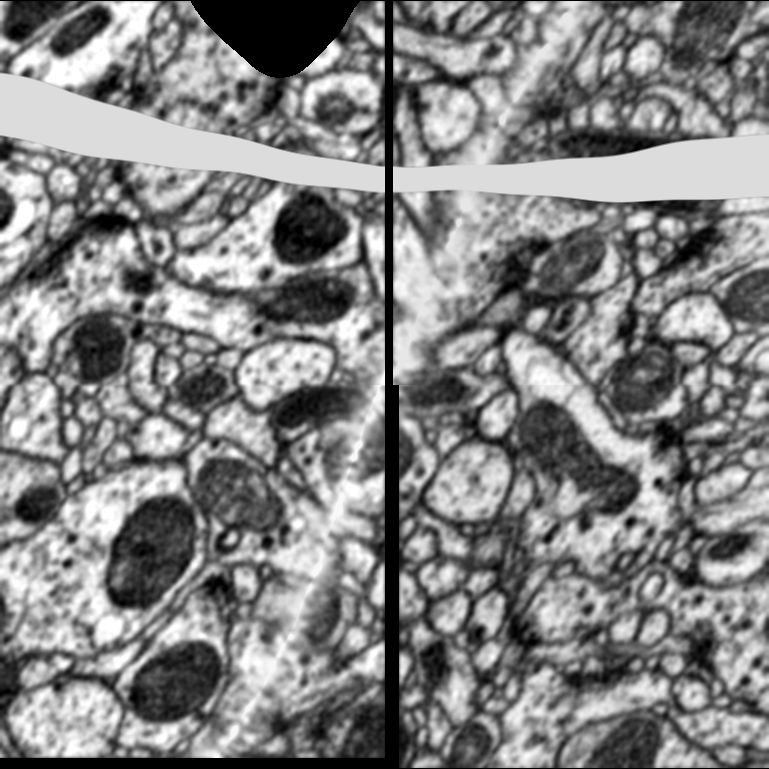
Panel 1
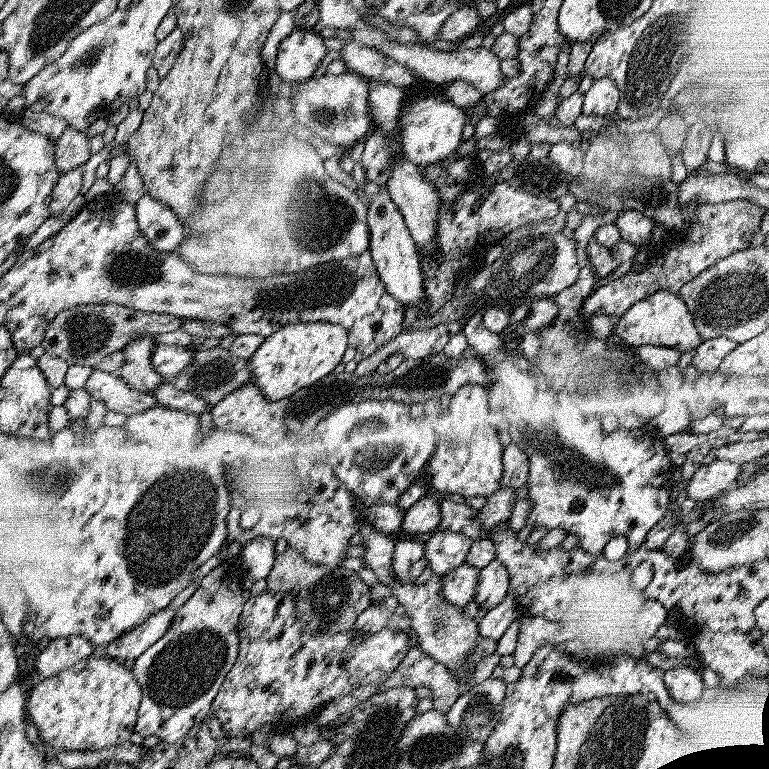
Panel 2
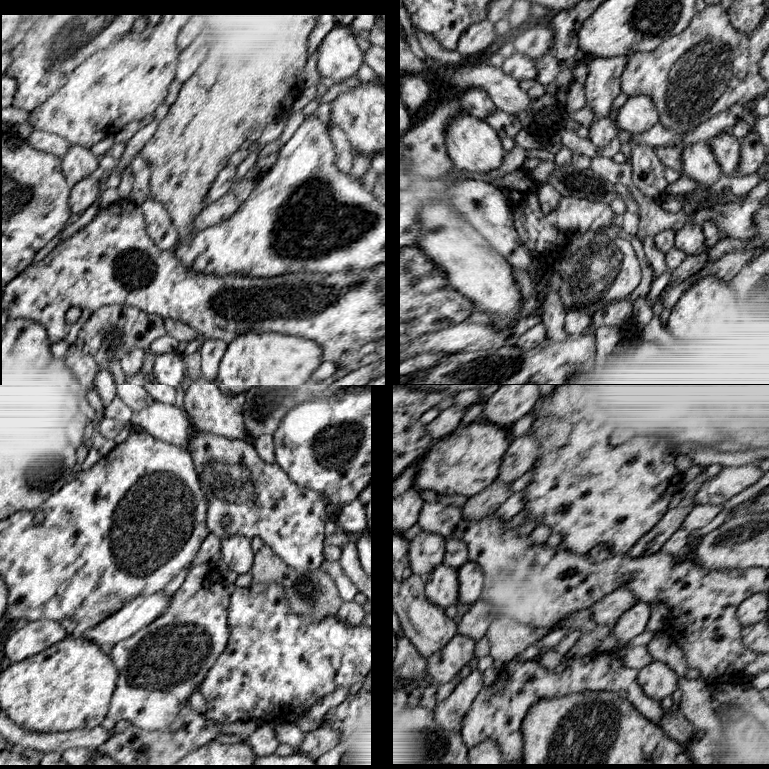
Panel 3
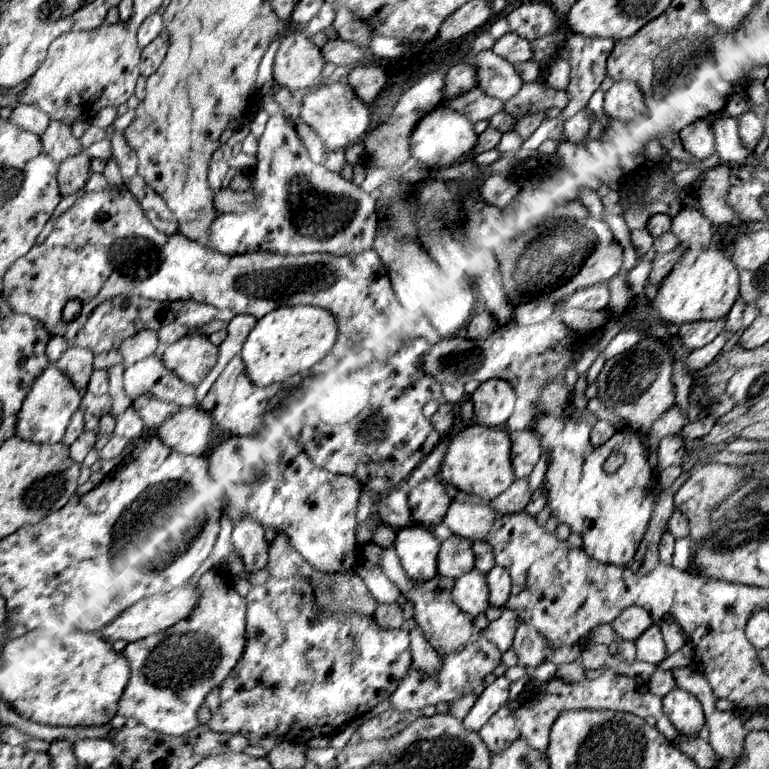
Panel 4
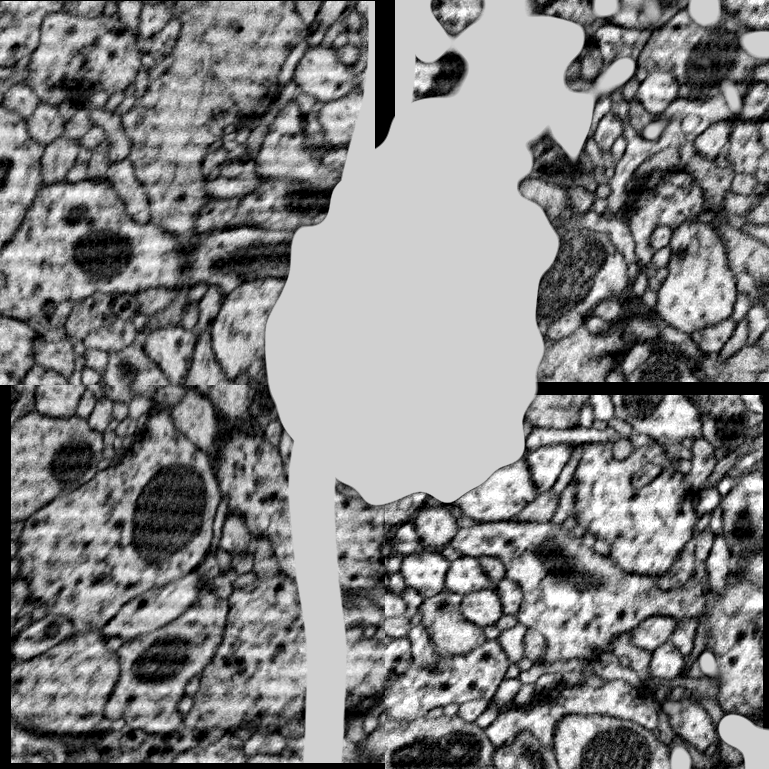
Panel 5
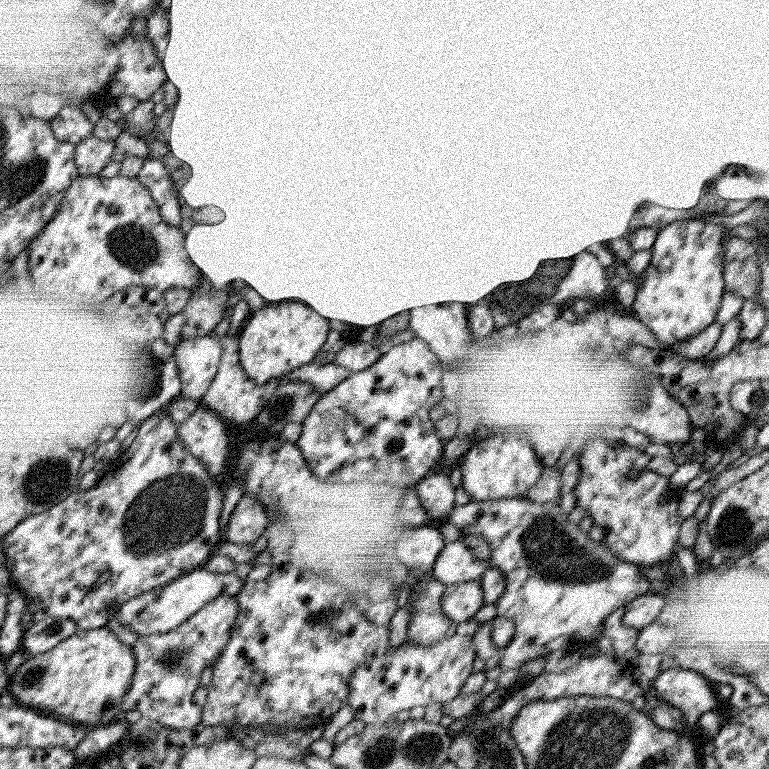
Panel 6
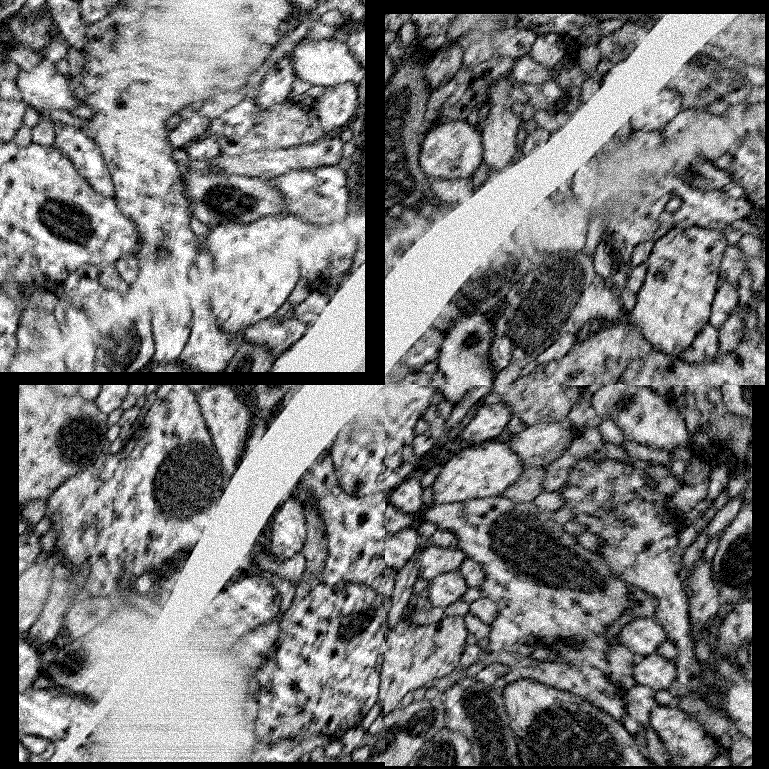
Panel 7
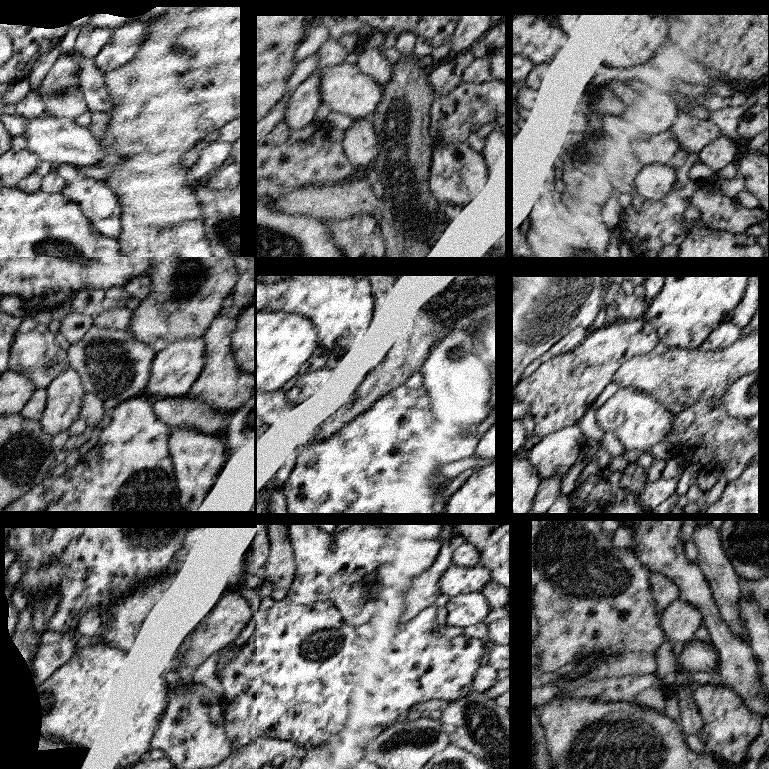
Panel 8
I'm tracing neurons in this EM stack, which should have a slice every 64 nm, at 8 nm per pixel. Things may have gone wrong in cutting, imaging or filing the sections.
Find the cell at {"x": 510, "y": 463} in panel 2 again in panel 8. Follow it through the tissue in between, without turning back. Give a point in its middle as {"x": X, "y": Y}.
{"x": 554, "y": 456}

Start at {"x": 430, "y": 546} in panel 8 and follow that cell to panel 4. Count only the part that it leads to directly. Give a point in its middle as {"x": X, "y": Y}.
{"x": 416, "y": 548}

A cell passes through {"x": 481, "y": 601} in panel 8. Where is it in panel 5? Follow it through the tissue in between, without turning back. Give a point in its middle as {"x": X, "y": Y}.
{"x": 483, "y": 608}

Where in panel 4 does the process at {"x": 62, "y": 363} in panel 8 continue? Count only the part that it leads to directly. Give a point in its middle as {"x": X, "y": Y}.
{"x": 78, "y": 364}

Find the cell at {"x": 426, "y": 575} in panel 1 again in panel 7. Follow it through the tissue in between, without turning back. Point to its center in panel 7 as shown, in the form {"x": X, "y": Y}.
{"x": 432, "y": 562}

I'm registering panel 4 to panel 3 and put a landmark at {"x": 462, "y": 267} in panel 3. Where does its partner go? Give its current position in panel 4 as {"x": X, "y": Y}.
{"x": 397, "y": 268}

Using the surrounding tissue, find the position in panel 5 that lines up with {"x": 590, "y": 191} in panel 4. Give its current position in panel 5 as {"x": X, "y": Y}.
{"x": 606, "y": 202}

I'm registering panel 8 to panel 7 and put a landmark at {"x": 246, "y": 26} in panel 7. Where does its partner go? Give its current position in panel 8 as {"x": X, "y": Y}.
{"x": 269, "y": 52}

